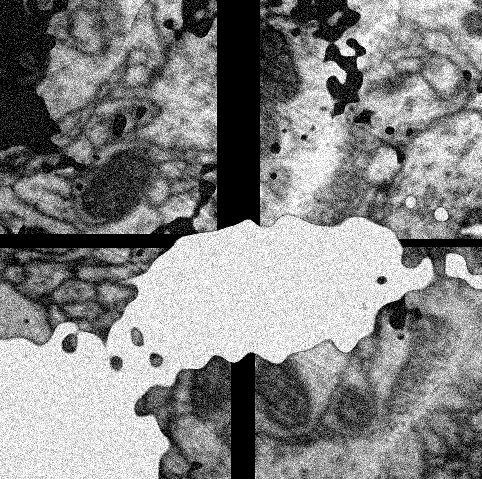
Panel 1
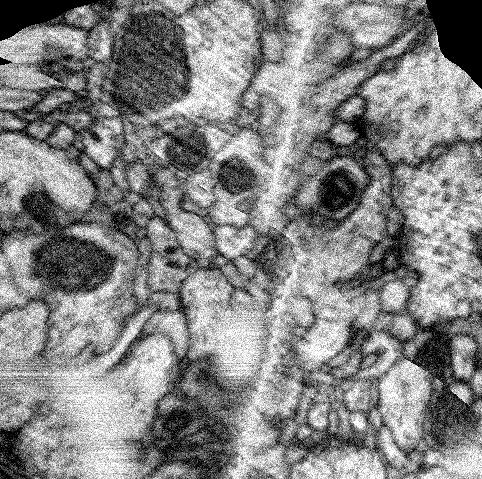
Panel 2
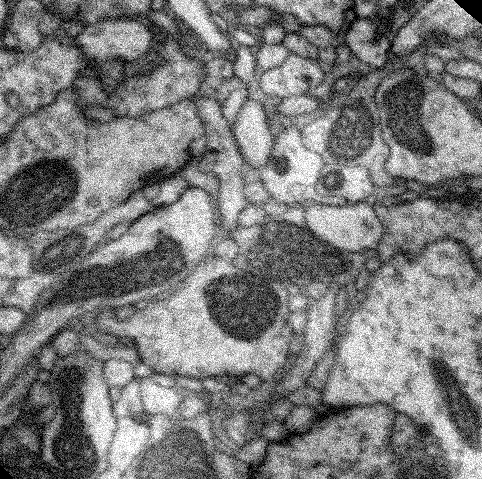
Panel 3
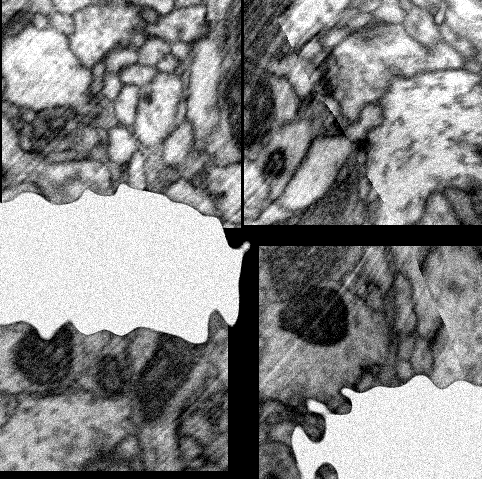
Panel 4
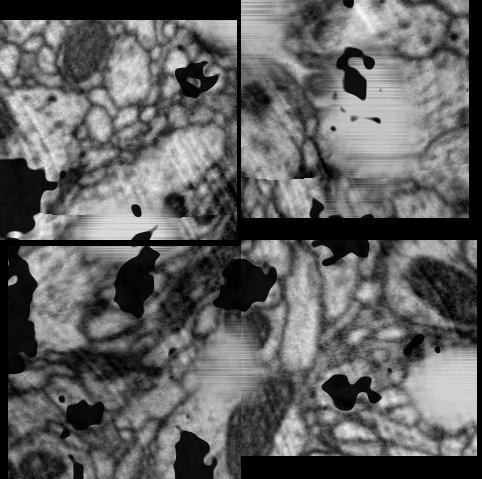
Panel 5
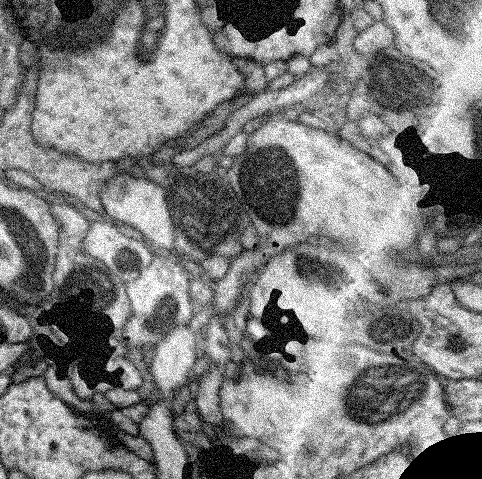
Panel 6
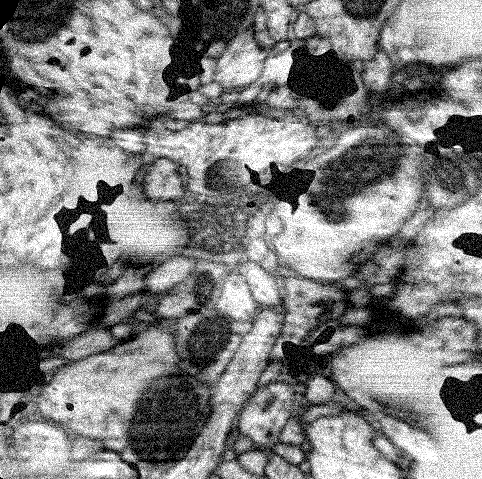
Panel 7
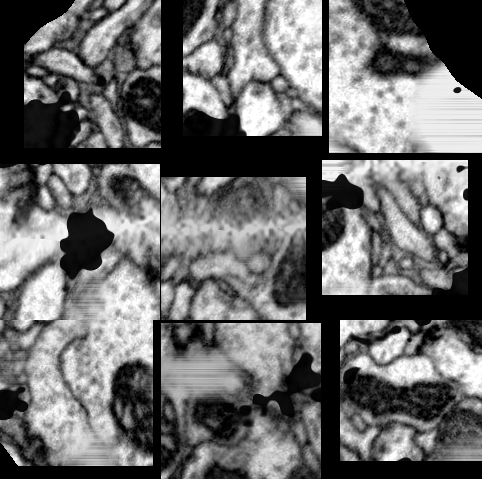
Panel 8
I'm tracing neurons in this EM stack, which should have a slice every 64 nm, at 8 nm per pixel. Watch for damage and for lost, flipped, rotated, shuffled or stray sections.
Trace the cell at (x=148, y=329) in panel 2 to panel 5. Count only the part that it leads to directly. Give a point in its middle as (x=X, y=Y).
(x=310, y=159)

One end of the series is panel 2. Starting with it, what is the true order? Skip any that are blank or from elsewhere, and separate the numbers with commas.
2, 5, 7, 1, 4, 3, 6, 8

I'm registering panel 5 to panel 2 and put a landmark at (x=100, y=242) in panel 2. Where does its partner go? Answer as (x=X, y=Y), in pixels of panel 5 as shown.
(x=413, y=299)

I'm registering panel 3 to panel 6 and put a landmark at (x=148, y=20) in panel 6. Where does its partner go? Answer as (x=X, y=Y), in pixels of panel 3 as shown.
(x=457, y=392)

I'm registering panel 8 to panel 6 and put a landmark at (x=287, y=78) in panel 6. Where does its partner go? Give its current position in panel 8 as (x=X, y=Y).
(x=412, y=213)

